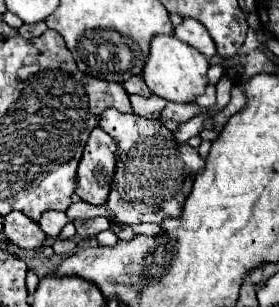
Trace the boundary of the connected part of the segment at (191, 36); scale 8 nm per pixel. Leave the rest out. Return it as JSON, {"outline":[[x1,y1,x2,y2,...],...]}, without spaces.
{"outline":[[183,18,183,22,175,28,175,36,181,42,185,42,185,44,193,46,195,50,199,50,201,54,205,54,207,58,217,54,215,42,209,36,207,28,203,28,203,24,199,20,195,20,195,18]]}

